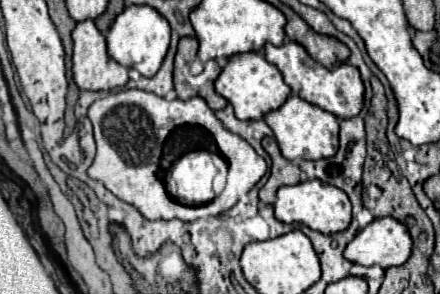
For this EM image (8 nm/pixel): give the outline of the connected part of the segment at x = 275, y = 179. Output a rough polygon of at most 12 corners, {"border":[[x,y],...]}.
{"border":[[274,137],[262,147],[272,159],[262,203],[274,203],[278,187],[296,185],[300,169],[282,157]]}

